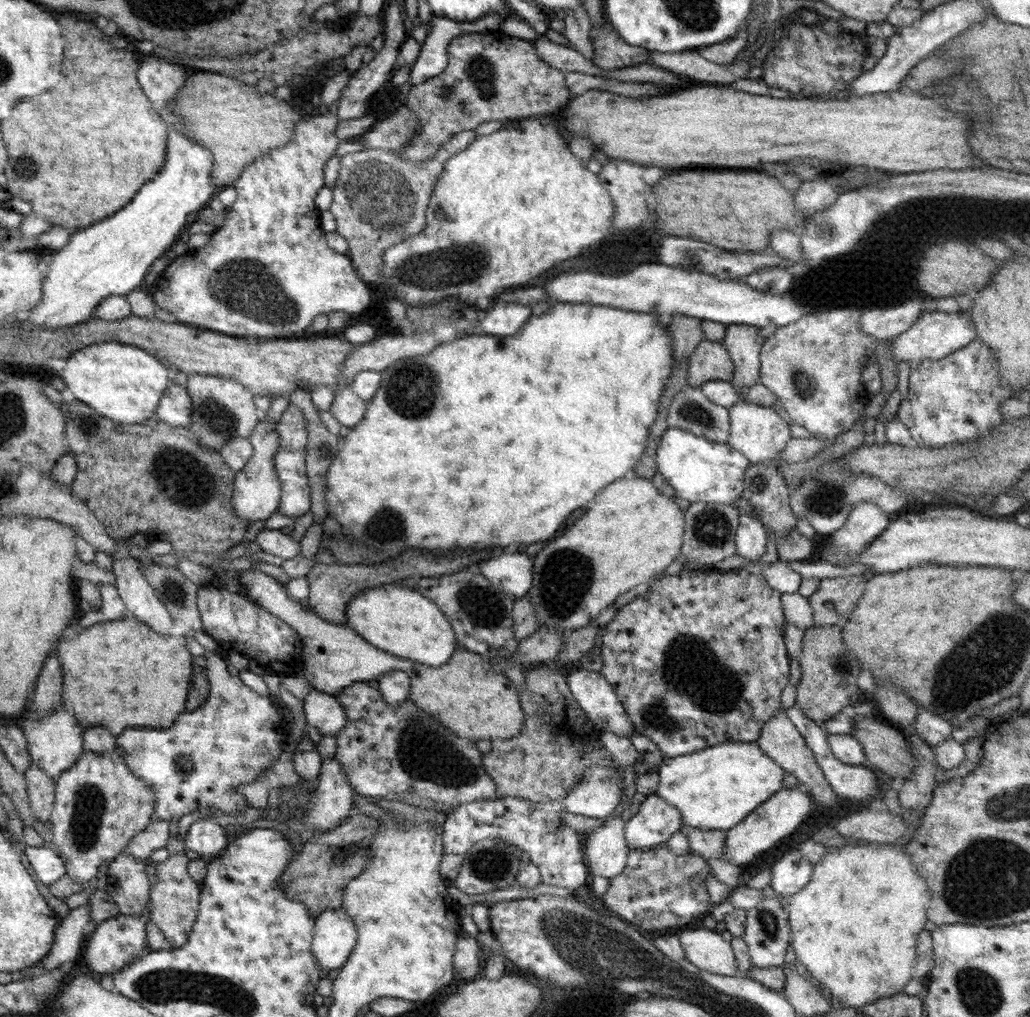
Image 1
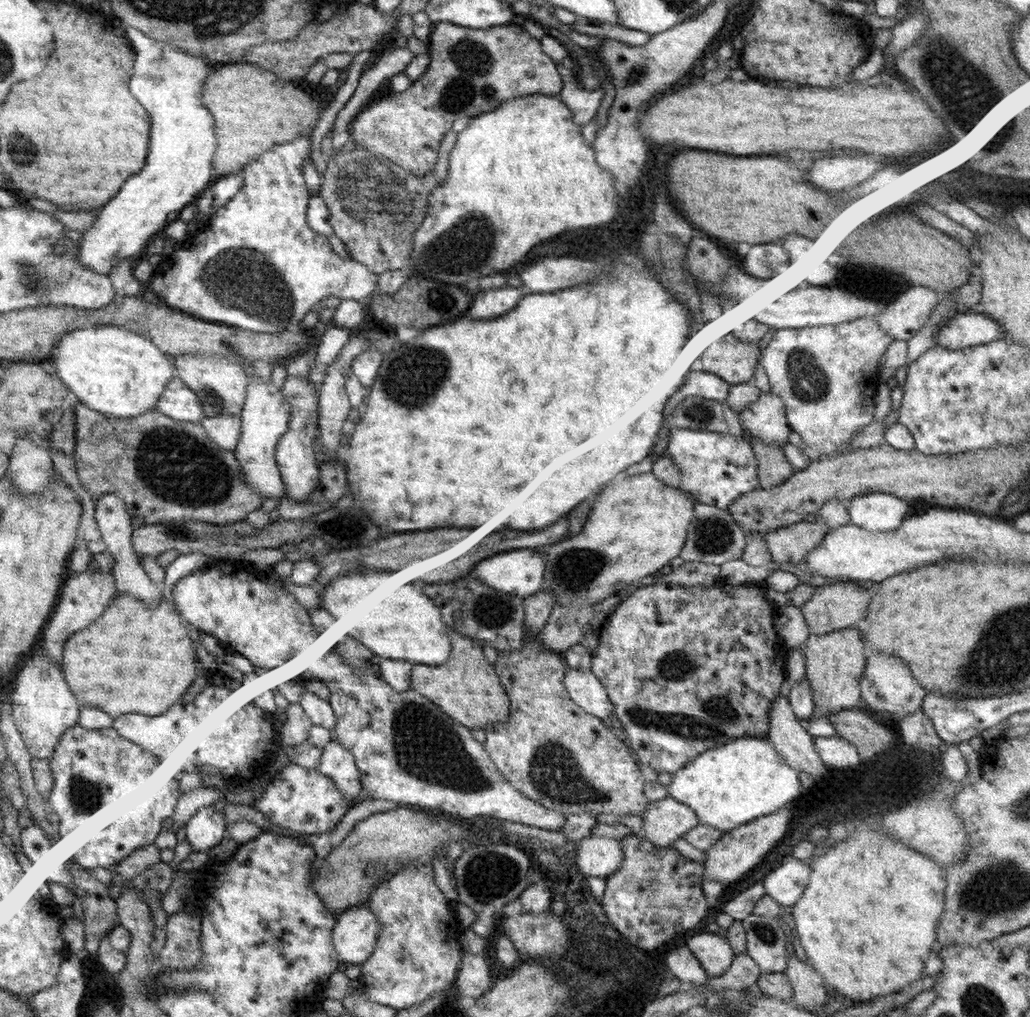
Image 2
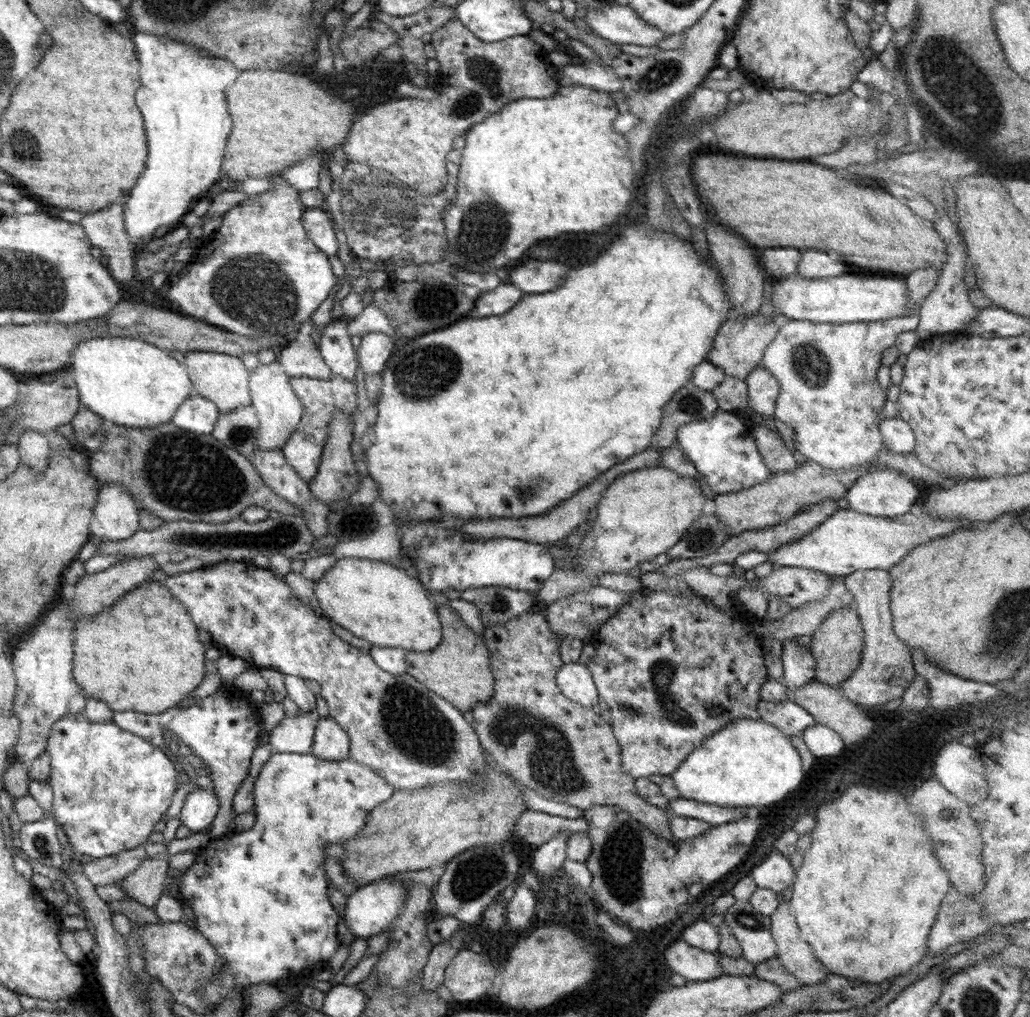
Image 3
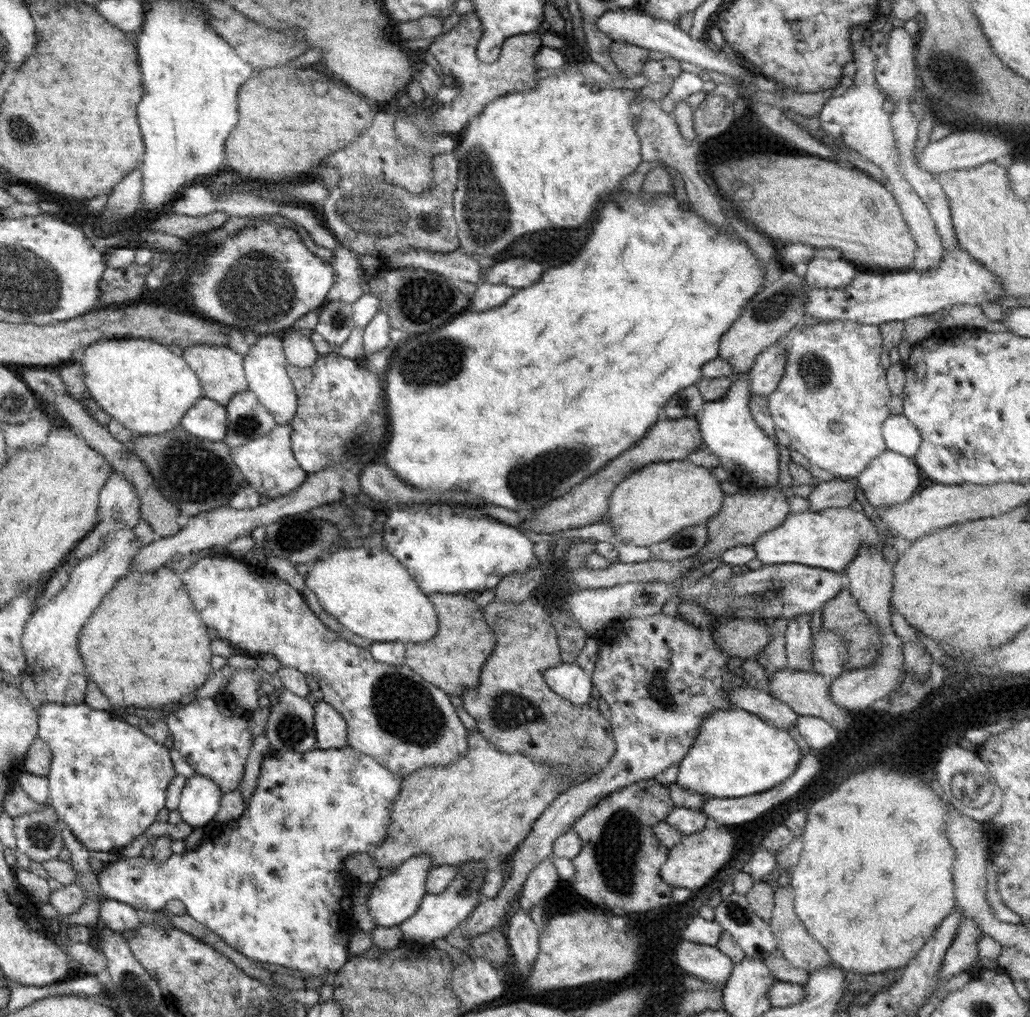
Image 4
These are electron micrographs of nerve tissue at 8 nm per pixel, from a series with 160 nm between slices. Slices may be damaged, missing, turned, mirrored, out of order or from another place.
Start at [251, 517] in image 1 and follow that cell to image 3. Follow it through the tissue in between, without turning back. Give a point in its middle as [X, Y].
[281, 412]

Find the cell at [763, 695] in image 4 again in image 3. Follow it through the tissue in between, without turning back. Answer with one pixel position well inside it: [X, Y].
[790, 718]

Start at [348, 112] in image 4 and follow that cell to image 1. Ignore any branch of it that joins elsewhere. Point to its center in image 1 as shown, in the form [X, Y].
[235, 122]

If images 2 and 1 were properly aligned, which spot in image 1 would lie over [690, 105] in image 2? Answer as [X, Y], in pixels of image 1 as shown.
[699, 117]

